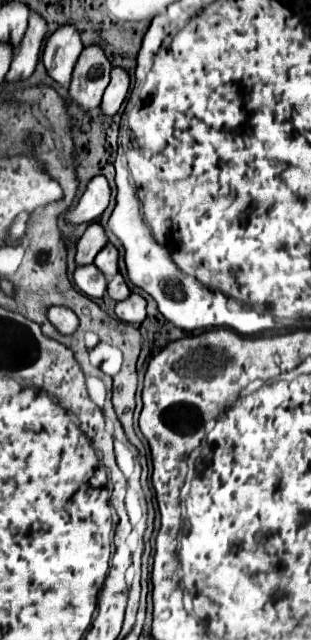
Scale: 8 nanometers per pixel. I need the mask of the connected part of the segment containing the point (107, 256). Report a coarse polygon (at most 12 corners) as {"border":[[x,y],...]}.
{"border":[[108,243],[94,259],[106,275],[118,273],[118,249]]}

